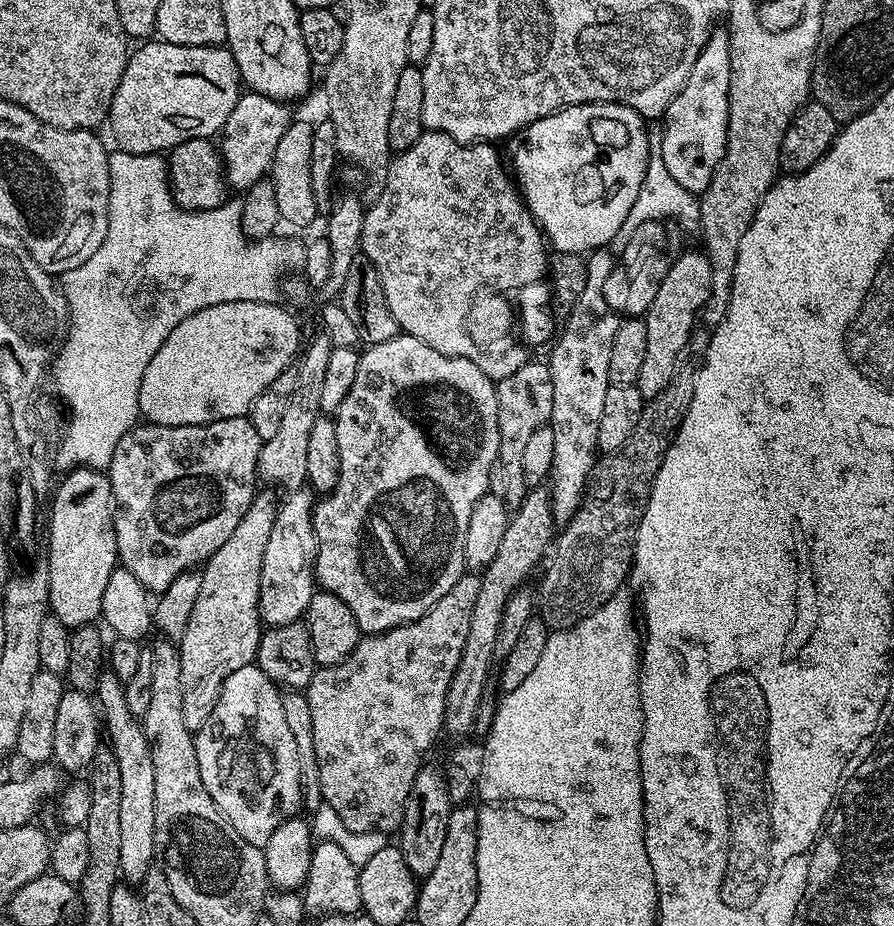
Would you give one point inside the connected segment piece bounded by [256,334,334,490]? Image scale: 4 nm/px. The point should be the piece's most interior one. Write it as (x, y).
(282, 460)

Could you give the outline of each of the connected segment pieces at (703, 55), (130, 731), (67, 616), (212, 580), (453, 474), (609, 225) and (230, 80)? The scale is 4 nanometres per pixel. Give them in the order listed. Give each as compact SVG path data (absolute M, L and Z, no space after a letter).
M714 30L698 54L682 90L668 104L662 117L662 162L686 190L697 194L710 186L718 162L722 162L728 133L728 95L730 94L730 42L727 31Z
M110 670L101 672L94 699L98 705L103 735L112 747L114 756L118 760L119 773L122 774L122 803L120 803L119 811L119 826L122 834L120 870L123 879L129 885L136 886L146 874L146 870L153 867L154 857L158 852L154 838L154 758L150 754L150 746L144 733L143 723L134 714L130 714L130 710L126 706L124 681L119 680Z
M78 467L67 473L64 481L51 493L52 513L48 516L48 607L51 615L57 616L69 630L81 628L83 624L91 624L100 616L102 610L102 594L106 590L106 582L110 582L110 574L118 566L116 555L116 535L112 521L112 491L107 475L95 468Z
M261 491L250 502L250 506L246 510L246 514L242 514L242 518L238 522L238 527L234 529L234 534L230 534L230 538L226 538L226 542L222 542L222 546L218 546L218 550L214 550L214 554L208 557L202 565L200 572L201 588L198 590L198 598L194 602L194 610L190 610L190 622L186 622L186 630L182 634L182 638L178 641L180 649L180 661L182 662L182 718L186 722L186 726L193 734L199 732L201 726L206 722L206 718L210 718L210 710L214 710L214 706L218 702L218 698L222 694L222 686L226 682L226 678L230 678L230 674L234 674L234 670L242 670L242 666L253 663L258 650L258 642L262 631L262 621L260 618L260 575L262 574L262 554L266 554L266 542L270 539L270 530L274 530L274 518L276 517L277 501L272 501L272 496L268 492Z
M399 335L390 338L390 342L378 342L367 345L360 352L358 374L354 374L354 383L350 386L350 394L342 398L342 406L334 414L336 433L338 434L338 462L340 473L334 490L315 501L312 509L314 534L316 535L316 584L321 589L346 602L350 606L350 614L354 614L354 622L358 622L361 633L375 634L388 632L411 620L422 618L465 575L464 543L466 542L466 525L470 523L470 510L474 510L474 502L489 491L492 480L492 467L497 467L498 454L498 398L495 383L474 362L466 358L454 358L446 354L438 354L434 346L426 346L426 342L418 342L413 336Z
M575 104L574 106L559 108L557 112L546 118L538 118L538 122L530 122L530 126L526 126L521 132L511 137L509 144L512 145L509 146L508 152L506 148L506 156L510 161L511 171L518 181L518 188L522 193L522 199L528 208L528 213L540 225L540 230L544 233L547 243L556 252L591 254L597 250L607 249L612 243L614 234L618 234L618 230L622 230L622 222L626 222L626 214L630 214L630 206L634 206L634 202L638 199L638 190L642 190L642 182L646 178L646 162L648 161L649 150L644 117L639 116L634 109L626 107L625 104Z
M156 38L137 48L140 49L137 52L135 49L128 57L126 70L108 111L107 123L112 124L115 147L130 154L164 154L182 142L215 137L242 95L240 71L227 47L174 46Z

